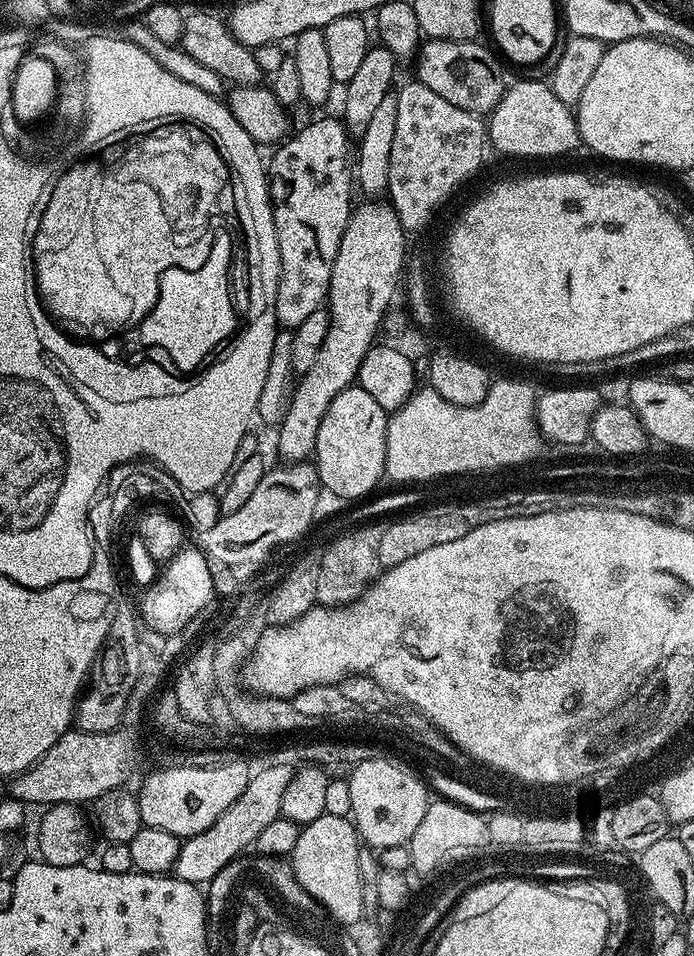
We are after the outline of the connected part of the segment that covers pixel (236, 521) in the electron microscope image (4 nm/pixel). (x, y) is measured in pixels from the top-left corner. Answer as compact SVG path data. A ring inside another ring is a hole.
M288 462L280 467L284 468L265 471L254 494L250 494L250 499L241 508L234 510L234 514L220 516L218 522L207 525L212 536L244 536L244 540L252 544L252 548L248 548L248 560L252 560L252 564L263 565L279 544L298 539L316 520L314 502L318 499L322 485L315 463Z

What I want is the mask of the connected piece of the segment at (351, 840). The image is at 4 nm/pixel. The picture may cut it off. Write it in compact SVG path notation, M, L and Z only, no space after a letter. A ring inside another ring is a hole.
M325 814L301 827L298 842L290 853L292 872L300 885L340 926L361 921L366 912L363 908L362 885L358 878L357 859L361 847L362 841L351 819Z

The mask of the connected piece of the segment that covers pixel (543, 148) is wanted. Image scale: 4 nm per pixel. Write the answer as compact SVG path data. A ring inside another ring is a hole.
M520 80L509 87L486 124L486 136L500 152L508 156L560 156L572 152L581 143L573 109L563 104L547 83Z

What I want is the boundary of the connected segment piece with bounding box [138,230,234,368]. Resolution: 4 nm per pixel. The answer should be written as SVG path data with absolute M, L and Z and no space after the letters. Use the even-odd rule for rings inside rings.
M224 230L215 233L216 252L212 252L212 260L203 271L189 275L184 271L171 271L164 276L163 296L160 304L155 305L152 319L141 320L138 325L141 341L147 344L164 344L172 356L176 356L176 364L180 368L192 368L208 348L213 348L216 340L222 342L220 336L227 338L228 328L232 328L232 314L228 312L228 295L224 296L224 279L230 276L225 268L224 260L233 263L232 236Z

